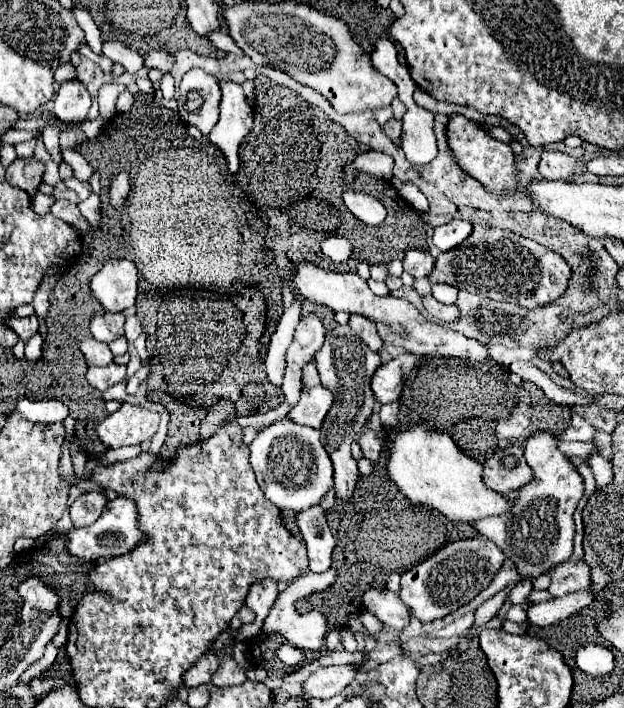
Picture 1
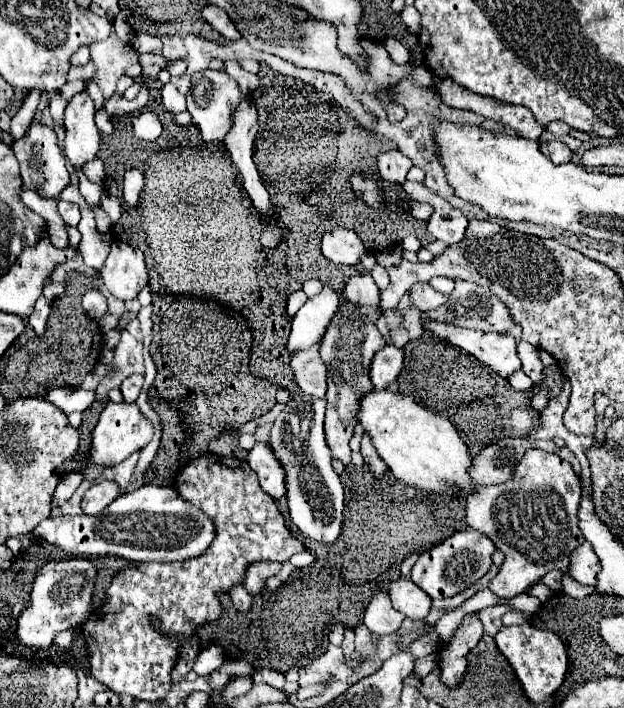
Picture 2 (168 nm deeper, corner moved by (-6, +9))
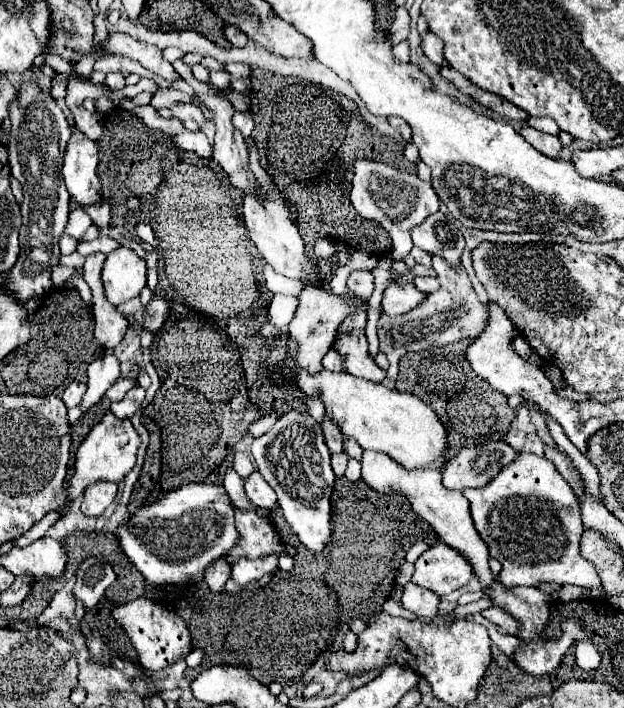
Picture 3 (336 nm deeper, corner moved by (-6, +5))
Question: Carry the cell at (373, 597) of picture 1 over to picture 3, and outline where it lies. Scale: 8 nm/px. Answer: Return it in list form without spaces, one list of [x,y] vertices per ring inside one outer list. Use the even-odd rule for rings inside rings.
[[[409,582],[403,590],[403,598],[401,598],[401,604],[415,612],[421,620],[433,620],[437,614],[439,614],[439,596],[433,594],[431,590],[427,588],[419,588],[417,584]]]

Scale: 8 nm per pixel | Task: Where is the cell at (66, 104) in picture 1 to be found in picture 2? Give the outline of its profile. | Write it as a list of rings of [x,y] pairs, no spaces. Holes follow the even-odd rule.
[[[87,92],[75,94],[65,108],[65,154],[73,166],[81,168],[99,150],[99,130],[93,116],[95,106]]]

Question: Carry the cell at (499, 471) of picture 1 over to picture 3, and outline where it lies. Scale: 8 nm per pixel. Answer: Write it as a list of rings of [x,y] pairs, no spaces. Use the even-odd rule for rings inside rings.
[[[503,440],[463,448],[443,466],[443,486],[447,490],[485,486],[503,466],[513,462],[515,456],[517,452]]]

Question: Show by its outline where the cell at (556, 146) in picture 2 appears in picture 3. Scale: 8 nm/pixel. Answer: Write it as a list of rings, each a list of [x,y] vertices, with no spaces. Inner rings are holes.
[[[523,126],[521,132],[519,132],[535,150],[543,152],[545,156],[549,158],[557,158],[559,150],[561,150],[561,142],[557,136],[551,136],[551,134],[545,134],[545,132],[539,132],[531,126]]]

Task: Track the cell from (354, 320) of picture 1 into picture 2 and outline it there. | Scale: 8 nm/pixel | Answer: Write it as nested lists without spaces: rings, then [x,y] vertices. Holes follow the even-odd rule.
[[[363,272],[359,276],[353,276],[345,290],[343,296],[351,302],[357,304],[357,310],[363,312],[371,322],[377,322],[381,318],[379,310],[379,288],[375,286],[373,278],[369,272]]]

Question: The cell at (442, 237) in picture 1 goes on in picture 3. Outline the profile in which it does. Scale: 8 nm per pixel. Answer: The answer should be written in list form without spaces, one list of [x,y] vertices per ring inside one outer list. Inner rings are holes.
[[[443,212],[427,216],[419,226],[411,230],[411,238],[417,248],[441,256],[451,268],[457,268],[461,264],[465,240],[455,222],[449,220]]]

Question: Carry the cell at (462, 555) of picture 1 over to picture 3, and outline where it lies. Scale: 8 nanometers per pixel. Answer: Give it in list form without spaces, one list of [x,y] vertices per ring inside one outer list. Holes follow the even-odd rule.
[[[435,544],[423,552],[415,562],[413,582],[439,596],[447,596],[453,590],[465,586],[471,580],[471,566],[449,550],[449,546]]]

